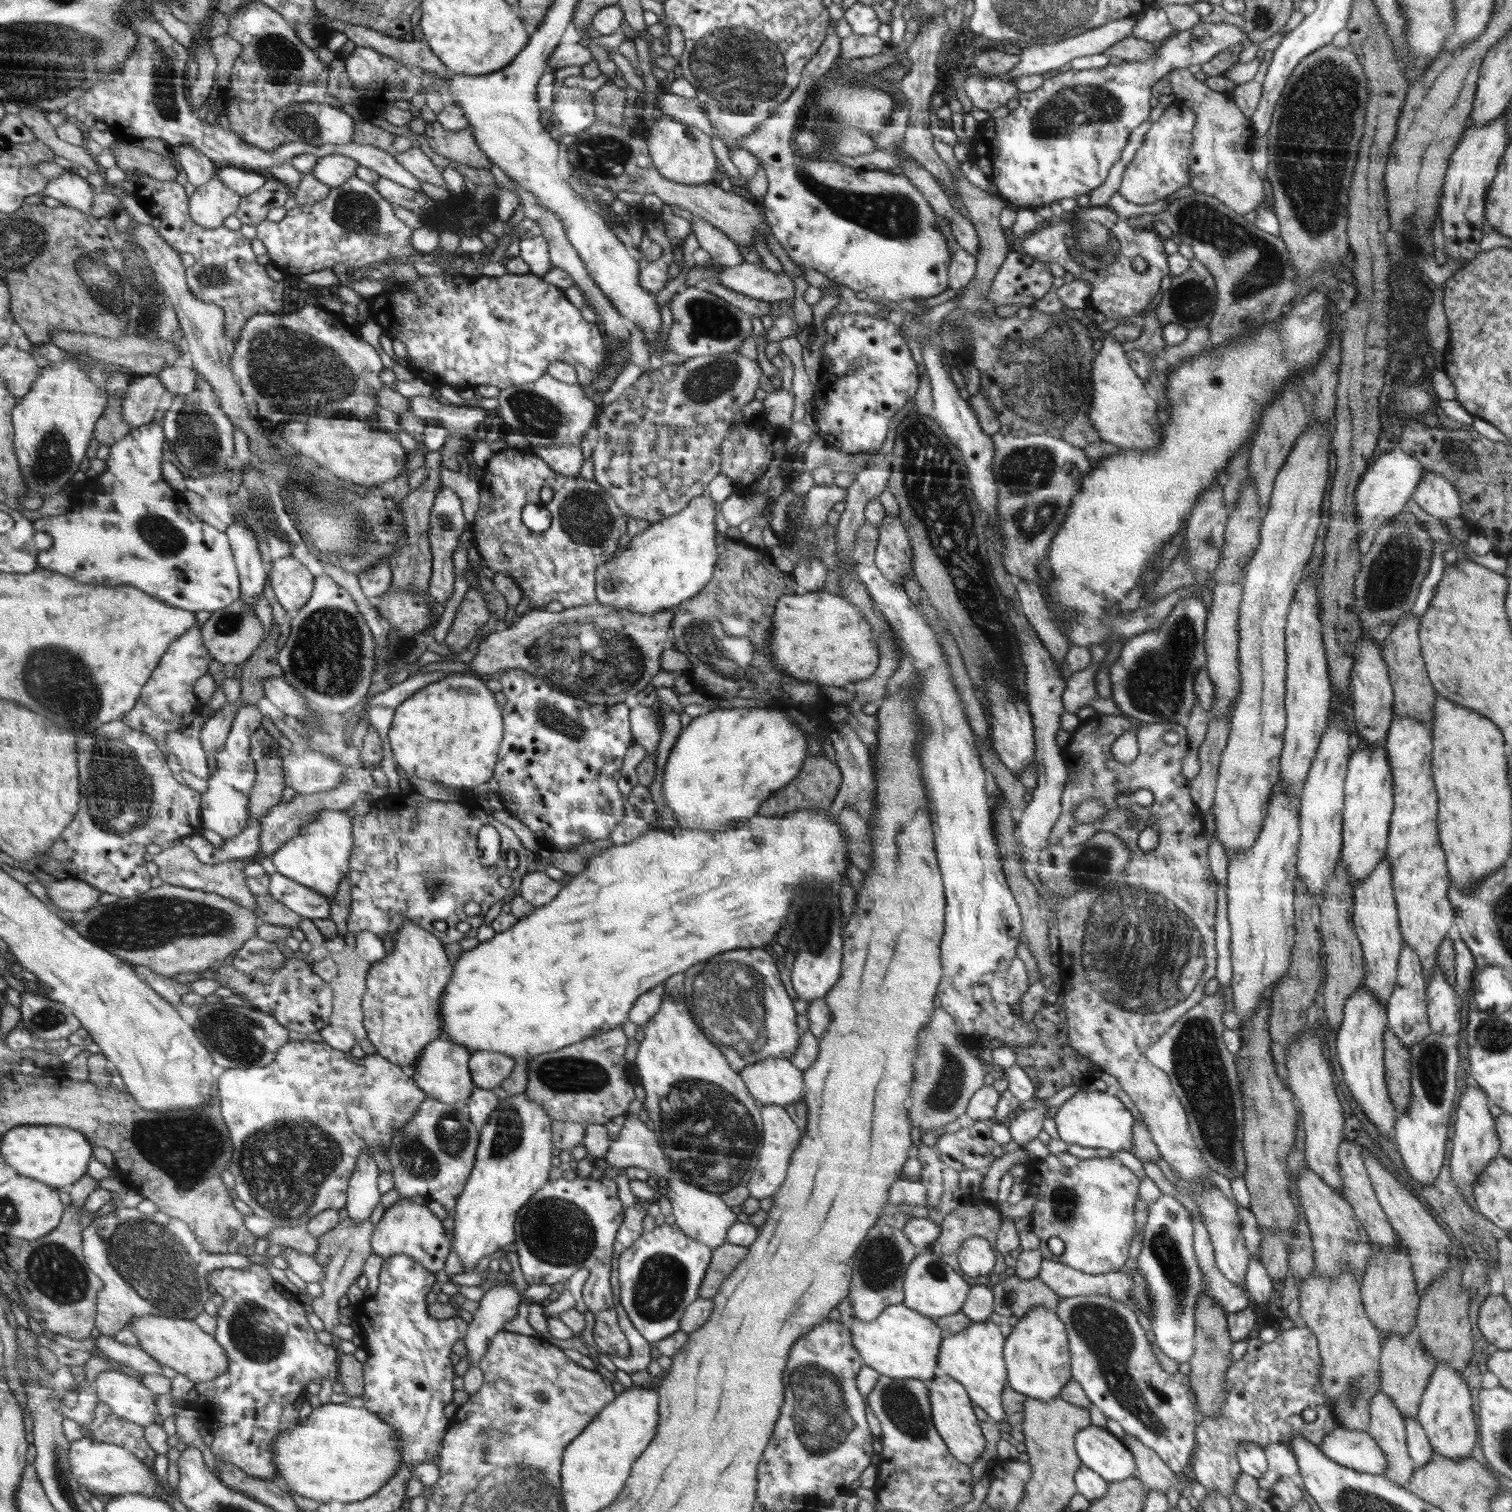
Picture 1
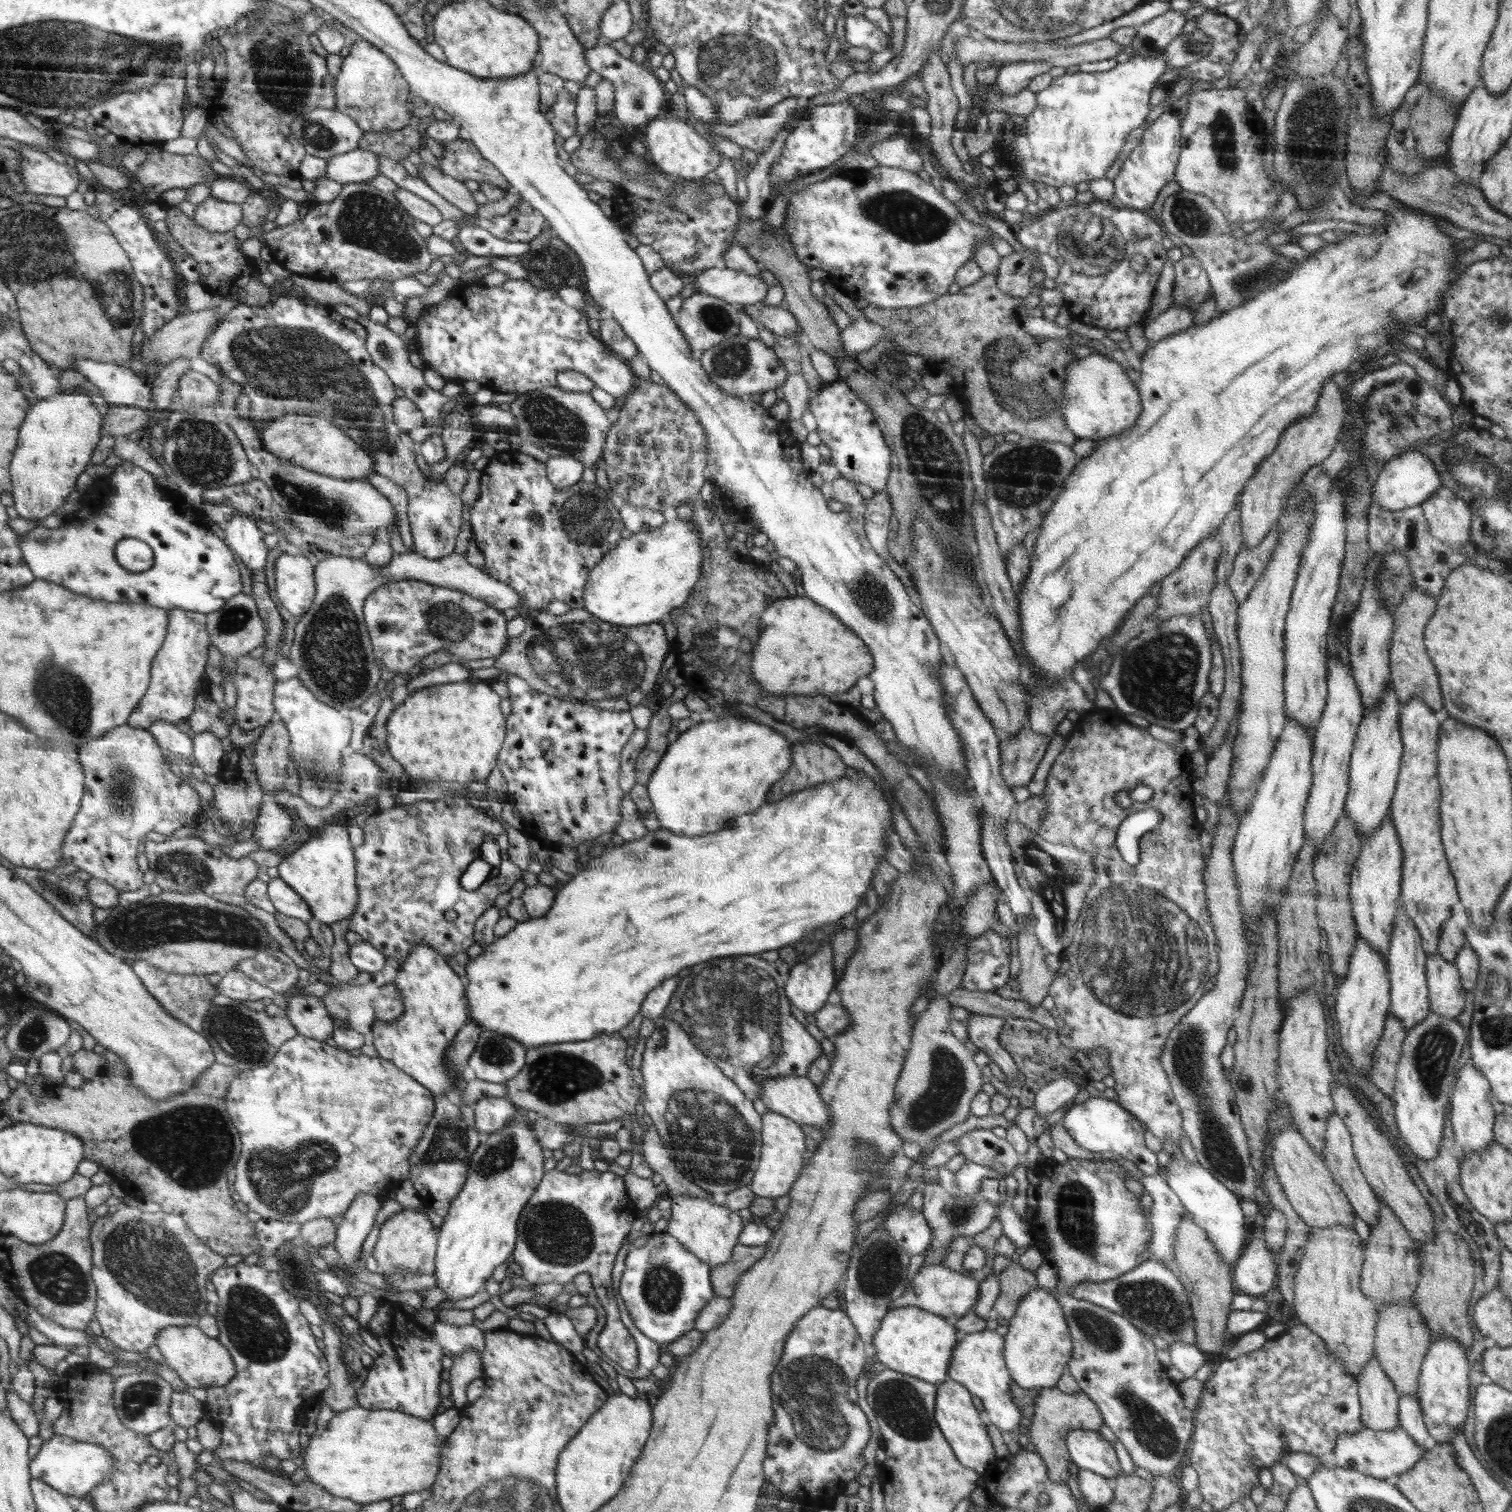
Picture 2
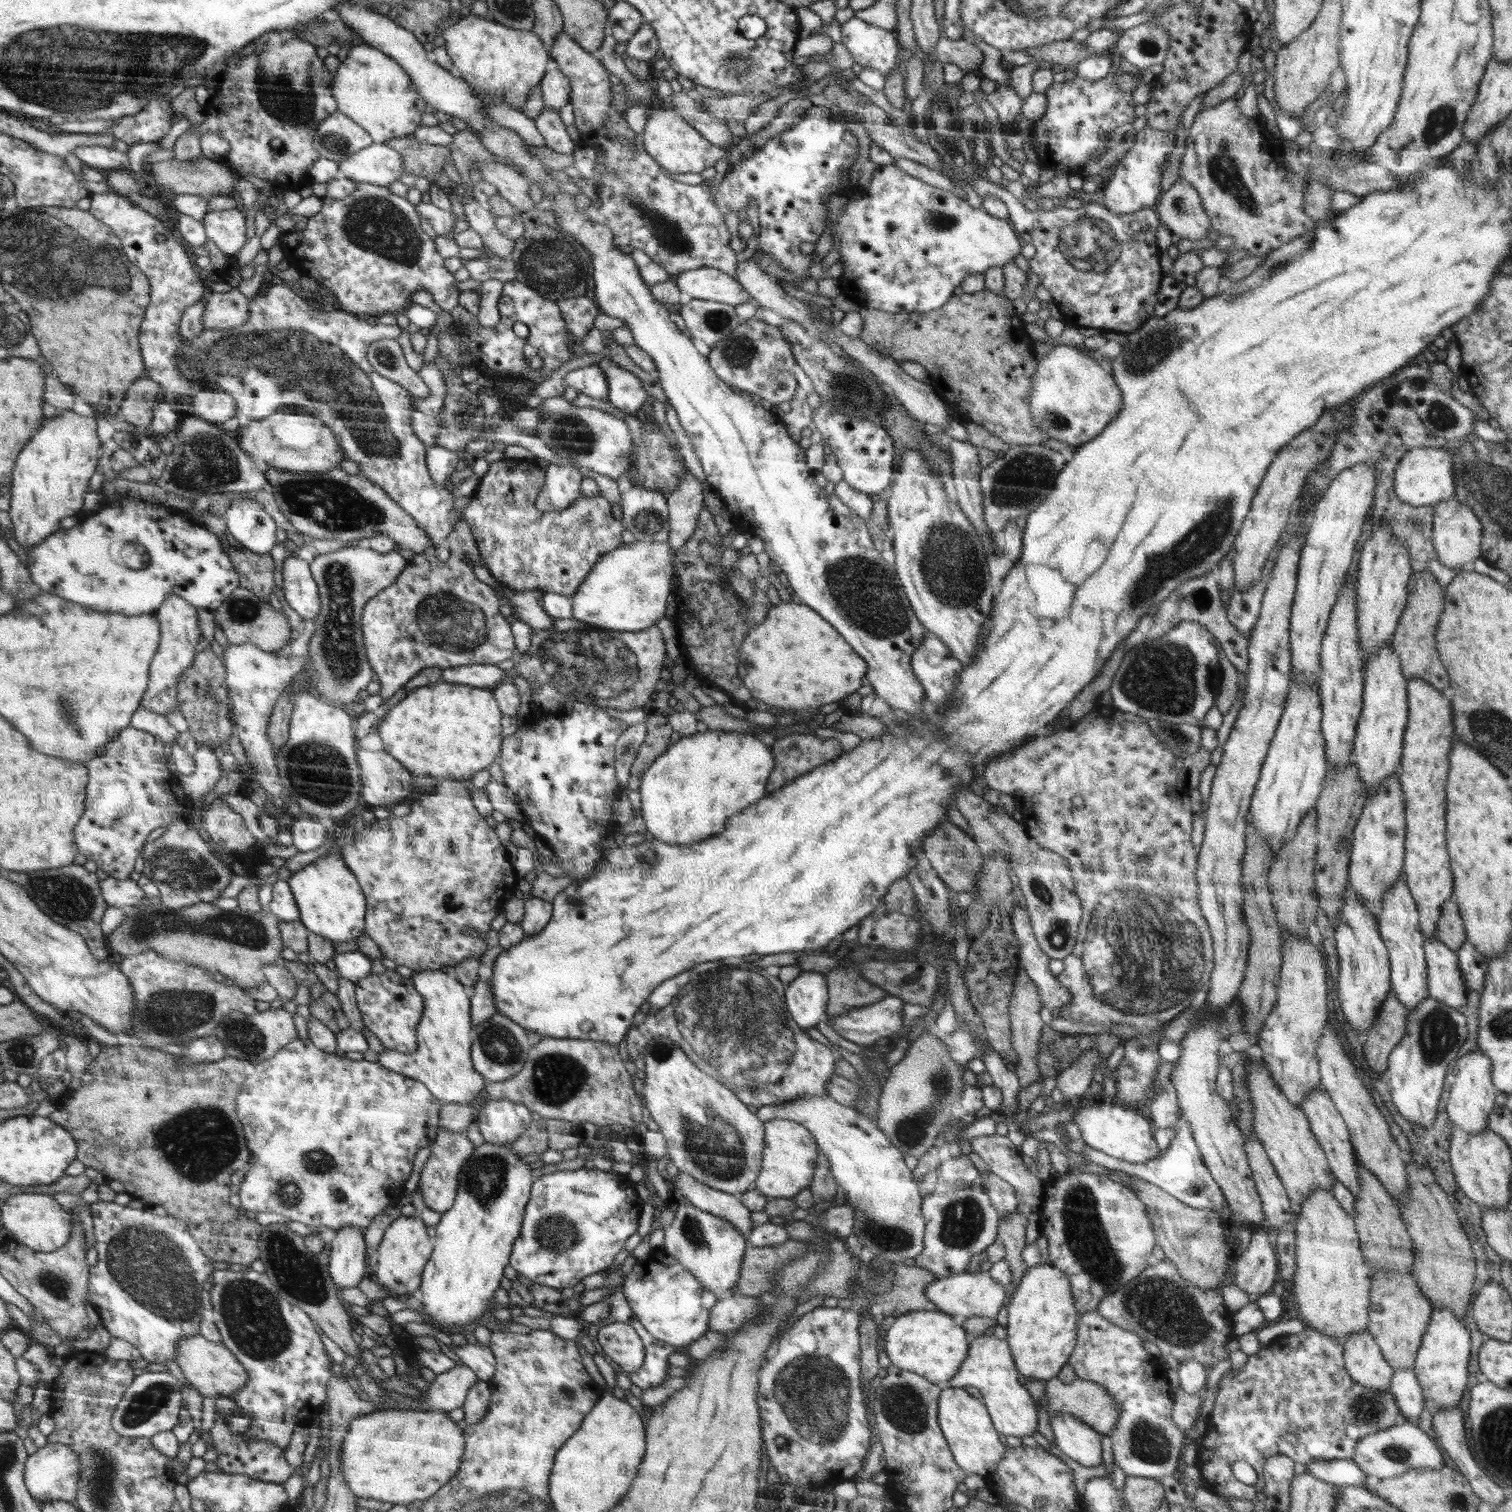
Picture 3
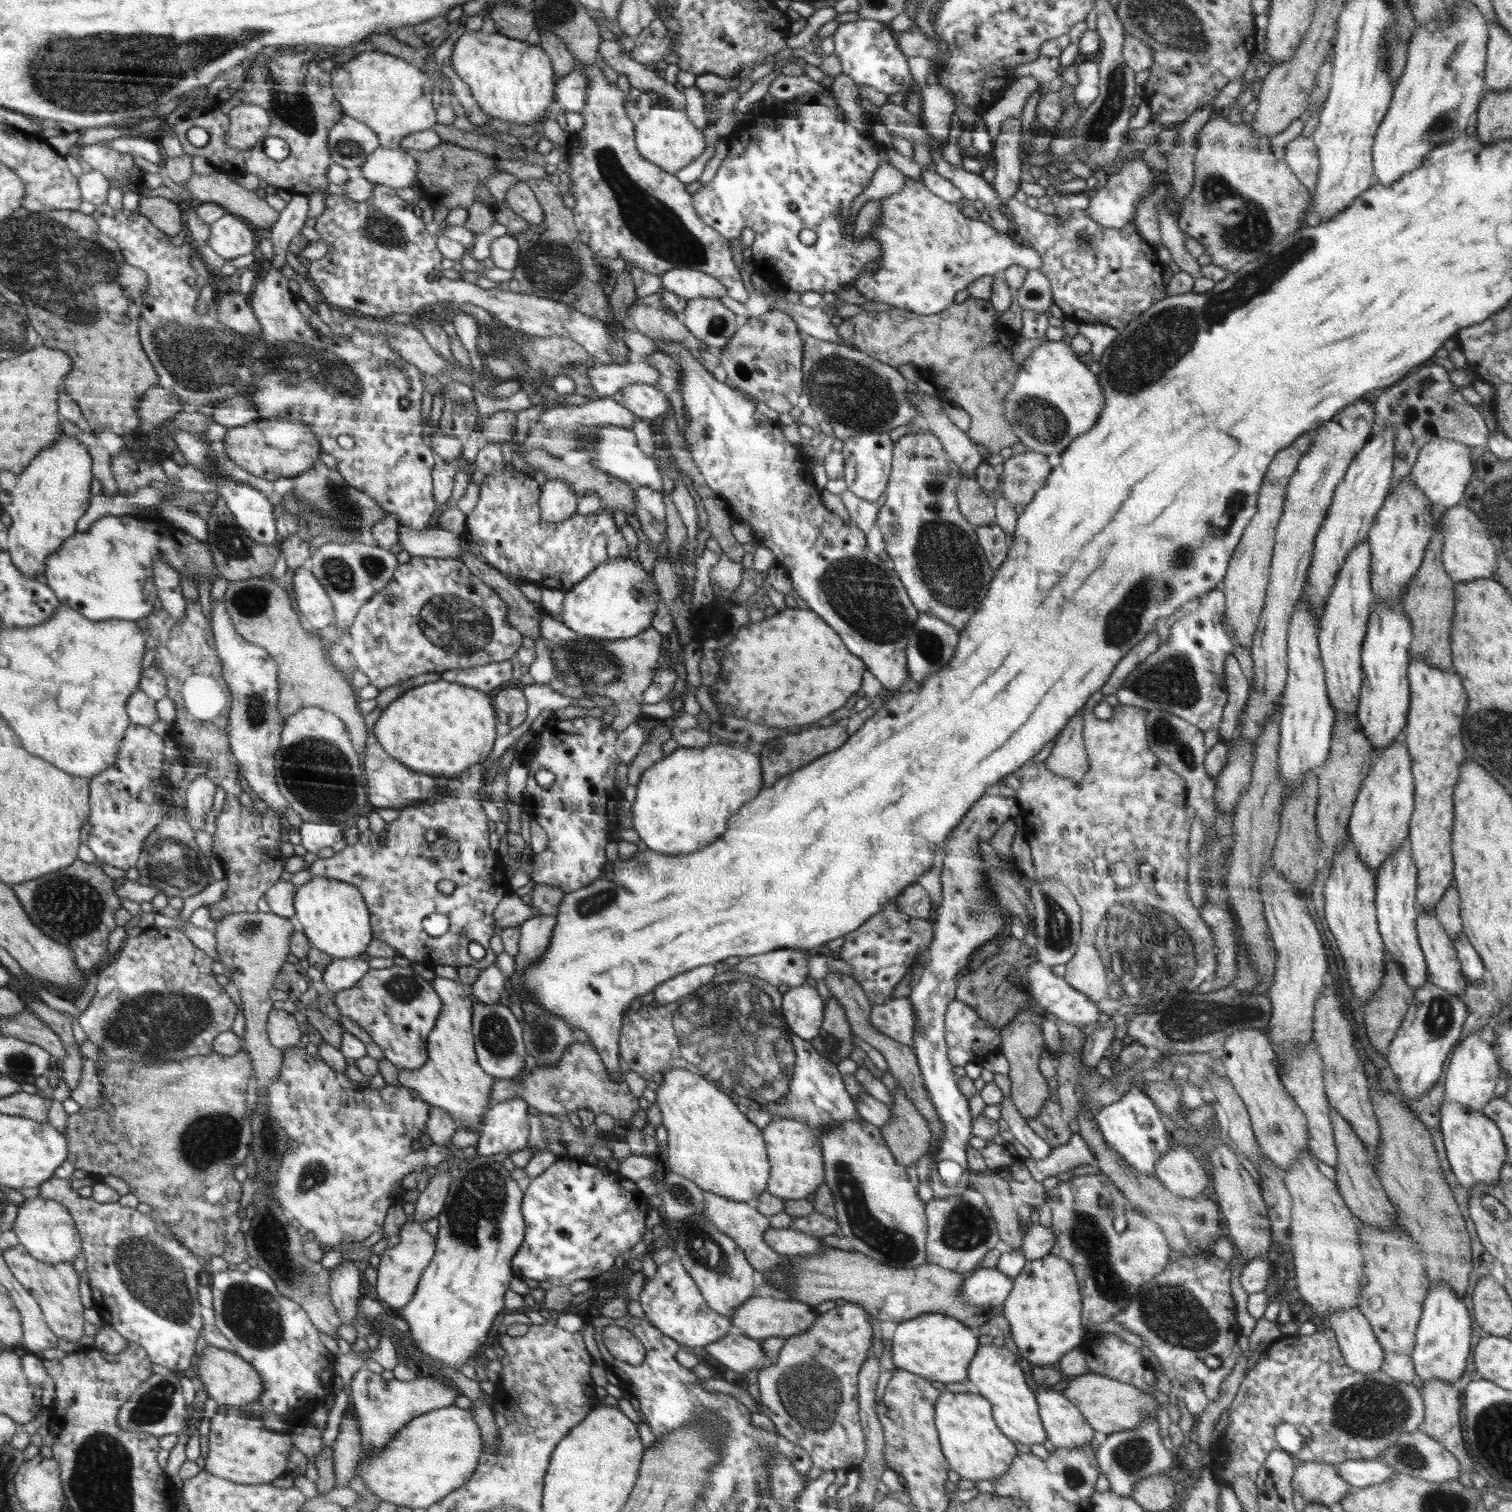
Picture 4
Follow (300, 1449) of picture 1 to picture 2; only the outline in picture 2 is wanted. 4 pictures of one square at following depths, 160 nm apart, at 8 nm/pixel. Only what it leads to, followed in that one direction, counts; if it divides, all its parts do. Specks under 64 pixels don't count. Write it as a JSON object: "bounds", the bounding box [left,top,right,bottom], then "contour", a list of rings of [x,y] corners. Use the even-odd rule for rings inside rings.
{"bounds":[298,1405,442,1504],"contour":[[[354,1405],[342,1412],[337,1412],[328,1420],[324,1430],[315,1431],[309,1438],[303,1453],[303,1461],[298,1459],[298,1466],[305,1470],[305,1475],[314,1484],[319,1484],[330,1494],[340,1498],[349,1498],[362,1504],[377,1503],[393,1496],[410,1492],[423,1494],[435,1482],[439,1468],[442,1467],[442,1452],[432,1420],[424,1420],[399,1410],[372,1410]]]}

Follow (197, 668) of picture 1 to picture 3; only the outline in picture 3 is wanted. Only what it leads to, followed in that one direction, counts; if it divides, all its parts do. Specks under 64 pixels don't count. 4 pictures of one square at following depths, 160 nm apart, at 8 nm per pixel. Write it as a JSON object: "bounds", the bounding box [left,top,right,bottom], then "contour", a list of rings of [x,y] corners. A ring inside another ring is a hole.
{"bounds":[141,594,202,715],"contour":[[[174,594],[169,596],[156,611],[156,616],[160,620],[162,640],[159,642],[159,651],[151,663],[150,680],[148,680],[141,706],[154,713],[166,715],[172,711],[178,711],[178,708],[181,707],[177,697],[178,675],[184,673],[194,661],[194,649],[202,635],[198,625],[196,607],[186,602],[181,596]]]}

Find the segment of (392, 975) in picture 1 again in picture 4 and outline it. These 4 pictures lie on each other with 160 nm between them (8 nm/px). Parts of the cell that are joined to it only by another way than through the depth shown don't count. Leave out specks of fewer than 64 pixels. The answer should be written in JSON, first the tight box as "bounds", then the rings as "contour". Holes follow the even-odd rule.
{"bounds":[399,976,494,1133],"contour":[[[437,976],[432,979],[432,984],[436,984],[435,991],[444,996],[444,1016],[440,1016],[440,1024],[435,1024],[432,1040],[427,1040],[427,1052],[432,1052],[432,1056],[428,1056],[428,1064],[424,1063],[420,1068],[400,1069],[399,1082],[411,1088],[430,1106],[446,1110],[456,1128],[474,1128],[481,1133],[484,1117],[490,1108],[490,1086],[494,1084],[494,1076],[484,1072],[475,1051],[471,985]]]}

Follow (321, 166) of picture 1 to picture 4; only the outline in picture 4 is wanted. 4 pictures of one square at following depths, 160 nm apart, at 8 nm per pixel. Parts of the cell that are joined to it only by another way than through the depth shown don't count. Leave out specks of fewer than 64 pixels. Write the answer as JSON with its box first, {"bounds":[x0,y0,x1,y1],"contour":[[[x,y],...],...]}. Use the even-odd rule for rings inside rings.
{"bounds":[362,146,418,189],"contour":[[[379,146],[362,164],[362,176],[375,185],[398,189],[412,187],[418,174],[418,162],[402,149]]]}

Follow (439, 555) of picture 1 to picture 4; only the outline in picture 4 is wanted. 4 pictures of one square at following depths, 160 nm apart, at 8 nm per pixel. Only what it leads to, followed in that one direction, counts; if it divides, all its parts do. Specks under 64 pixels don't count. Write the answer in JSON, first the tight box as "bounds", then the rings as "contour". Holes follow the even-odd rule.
{"bounds":[93,195,437,530],"contour":[[[294,195],[292,200],[288,202],[288,205],[284,210],[281,210],[279,220],[276,222],[275,227],[270,230],[270,239],[273,242],[273,252],[275,254],[272,259],[270,273],[263,276],[255,281],[253,287],[254,293],[252,293],[252,301],[250,303],[256,319],[261,326],[261,333],[258,336],[245,335],[244,333],[238,332],[235,329],[231,329],[226,324],[222,324],[216,320],[213,315],[198,315],[196,313],[196,300],[198,299],[200,292],[203,291],[204,286],[207,286],[207,281],[196,273],[196,269],[190,265],[190,256],[195,251],[195,246],[188,240],[181,246],[175,246],[172,243],[173,237],[164,232],[160,231],[160,228],[153,226],[144,216],[139,214],[138,210],[127,210],[124,207],[119,210],[108,205],[108,202],[95,205],[95,213],[93,216],[96,218],[96,224],[99,226],[100,232],[111,236],[114,240],[117,240],[119,248],[123,253],[123,256],[128,263],[136,266],[138,269],[142,269],[147,272],[149,282],[146,285],[145,298],[146,302],[143,303],[141,309],[141,320],[140,320],[140,340],[142,341],[144,352],[150,358],[151,363],[155,367],[155,371],[159,375],[158,386],[165,389],[174,391],[179,399],[182,401],[182,405],[185,409],[196,410],[204,405],[212,405],[215,401],[219,401],[223,397],[241,396],[247,398],[256,409],[258,417],[262,419],[269,419],[270,417],[286,417],[292,419],[300,419],[307,427],[310,427],[315,433],[316,440],[319,440],[320,446],[323,448],[323,452],[332,454],[337,460],[336,470],[340,471],[340,474],[346,479],[346,482],[354,488],[360,489],[365,492],[370,498],[373,498],[378,505],[380,505],[387,513],[394,513],[398,515],[399,522],[405,527],[414,530],[424,530],[428,524],[430,524],[430,518],[434,516],[436,512],[437,502],[434,495],[434,457],[432,457],[433,450],[425,446],[423,443],[423,425],[422,416],[420,415],[420,406],[422,404],[422,392],[424,384],[422,381],[421,370],[413,364],[410,364],[407,360],[398,356],[396,351],[389,345],[387,338],[384,335],[371,335],[370,333],[363,333],[361,330],[354,330],[350,332],[350,338],[343,338],[342,336],[332,335],[331,337],[321,336],[320,333],[314,334],[311,326],[307,323],[307,320],[303,317],[303,314],[296,310],[296,304],[292,300],[292,293],[288,287],[288,279],[282,276],[280,273],[280,267],[286,262],[286,249],[289,248],[289,243],[301,233],[302,228],[306,226],[305,220],[308,218],[309,212],[309,200],[306,195]],[[186,278],[194,278],[196,283],[194,286],[189,286],[186,283]],[[402,398],[408,398],[410,400],[410,407],[404,409],[400,406],[400,400]],[[347,435],[354,439],[355,446],[351,449],[344,449],[337,444],[337,437]]]}

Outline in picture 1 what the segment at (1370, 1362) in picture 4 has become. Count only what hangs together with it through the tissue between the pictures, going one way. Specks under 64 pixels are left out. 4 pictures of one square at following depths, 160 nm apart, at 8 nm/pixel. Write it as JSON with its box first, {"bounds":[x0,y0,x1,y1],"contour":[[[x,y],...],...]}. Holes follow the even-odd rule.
{"bounds":[1369,1390,1414,1486],"contour":[[[1378,1390],[1369,1404],[1369,1435],[1382,1449],[1387,1460],[1385,1477],[1398,1486],[1408,1486],[1414,1463],[1407,1451],[1405,1420],[1392,1399]]]}

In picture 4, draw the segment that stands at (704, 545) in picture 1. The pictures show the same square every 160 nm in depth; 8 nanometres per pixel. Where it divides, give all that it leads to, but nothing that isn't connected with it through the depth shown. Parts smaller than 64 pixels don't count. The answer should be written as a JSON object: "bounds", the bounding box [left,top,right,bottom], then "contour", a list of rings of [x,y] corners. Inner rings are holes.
{"bounds":[559,559,659,640],"contour":[[[625,559],[599,564],[582,582],[565,591],[559,619],[569,629],[589,640],[624,640],[641,635],[652,624],[659,603],[655,579],[640,563]]]}

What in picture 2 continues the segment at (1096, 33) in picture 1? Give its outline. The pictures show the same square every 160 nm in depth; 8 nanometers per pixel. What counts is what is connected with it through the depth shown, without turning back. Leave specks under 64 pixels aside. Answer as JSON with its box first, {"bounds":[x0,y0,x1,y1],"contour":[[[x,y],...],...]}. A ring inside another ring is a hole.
{"bounds":[994,60,1051,95],"contour":[[[1043,60],[1005,64],[998,71],[994,86],[1001,93],[1014,95],[1026,87],[1035,76],[1050,69],[1051,64]]]}

